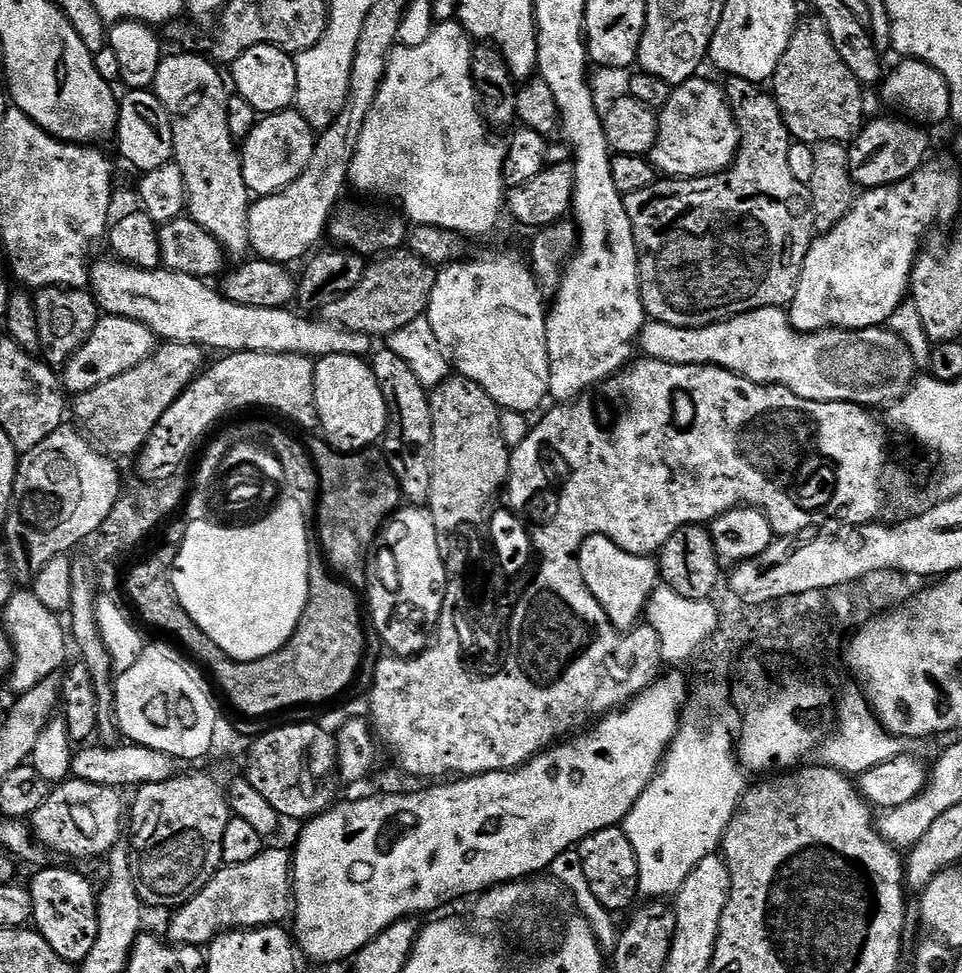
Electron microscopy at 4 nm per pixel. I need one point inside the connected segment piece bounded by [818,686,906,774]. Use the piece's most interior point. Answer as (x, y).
(859, 744)

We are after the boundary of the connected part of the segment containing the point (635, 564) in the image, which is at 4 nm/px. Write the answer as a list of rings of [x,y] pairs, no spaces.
[[[594,534],[582,542],[578,559],[588,595],[595,607],[606,614],[608,621],[621,630],[629,630],[639,620],[641,623],[648,599],[662,584],[659,563],[652,556],[631,556],[602,534]]]

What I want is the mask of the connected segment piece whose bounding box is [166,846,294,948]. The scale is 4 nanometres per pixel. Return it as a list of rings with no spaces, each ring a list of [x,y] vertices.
[[[265,847],[258,858],[250,862],[230,864],[206,882],[197,896],[190,898],[171,913],[166,936],[177,946],[200,948],[207,946],[224,932],[246,928],[266,928],[279,925],[289,919],[294,905],[290,895],[292,886],[293,853],[284,848]]]

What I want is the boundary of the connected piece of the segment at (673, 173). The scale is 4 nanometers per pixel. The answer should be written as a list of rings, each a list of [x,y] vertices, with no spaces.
[[[693,78],[684,84],[675,85],[666,106],[659,109],[660,129],[650,153],[650,163],[657,173],[665,177],[689,180],[695,176],[713,176],[726,171],[736,161],[736,151],[740,149],[740,127],[736,125],[728,98],[719,83],[711,84],[708,80],[700,79]]]

